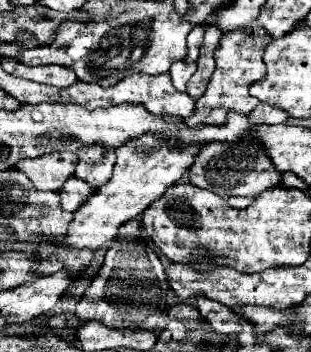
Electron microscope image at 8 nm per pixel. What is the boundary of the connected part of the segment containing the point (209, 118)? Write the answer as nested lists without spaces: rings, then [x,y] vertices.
[[[243,27],[233,31],[231,35],[223,35],[219,41],[219,47],[215,51],[215,73],[207,85],[207,91],[203,97],[195,101],[195,115],[185,119],[189,127],[203,127],[207,123],[221,125],[225,123],[227,111],[239,111],[239,113],[251,113],[259,101],[249,95],[249,85],[265,77],[265,63],[263,63],[263,49],[271,43],[271,35],[267,35],[261,27]]]

